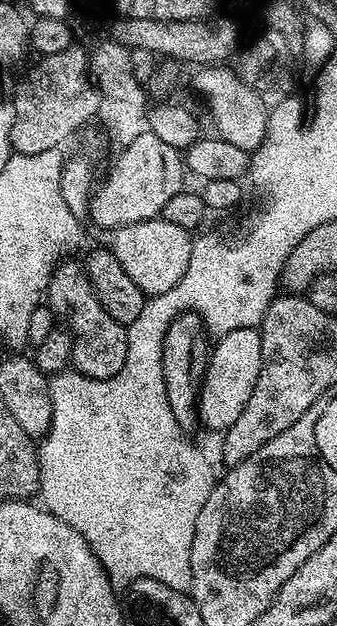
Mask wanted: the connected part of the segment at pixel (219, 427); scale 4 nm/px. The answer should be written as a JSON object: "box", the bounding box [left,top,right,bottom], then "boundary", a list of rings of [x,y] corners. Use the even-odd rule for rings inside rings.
{"box":[198,327,262,433],"boundary":[[[253,327],[232,329],[213,344],[206,360],[206,378],[202,381],[202,396],[198,399],[198,414],[217,433],[225,433],[236,417],[244,413],[252,389],[256,389],[256,377],[262,368],[262,333]]]}

